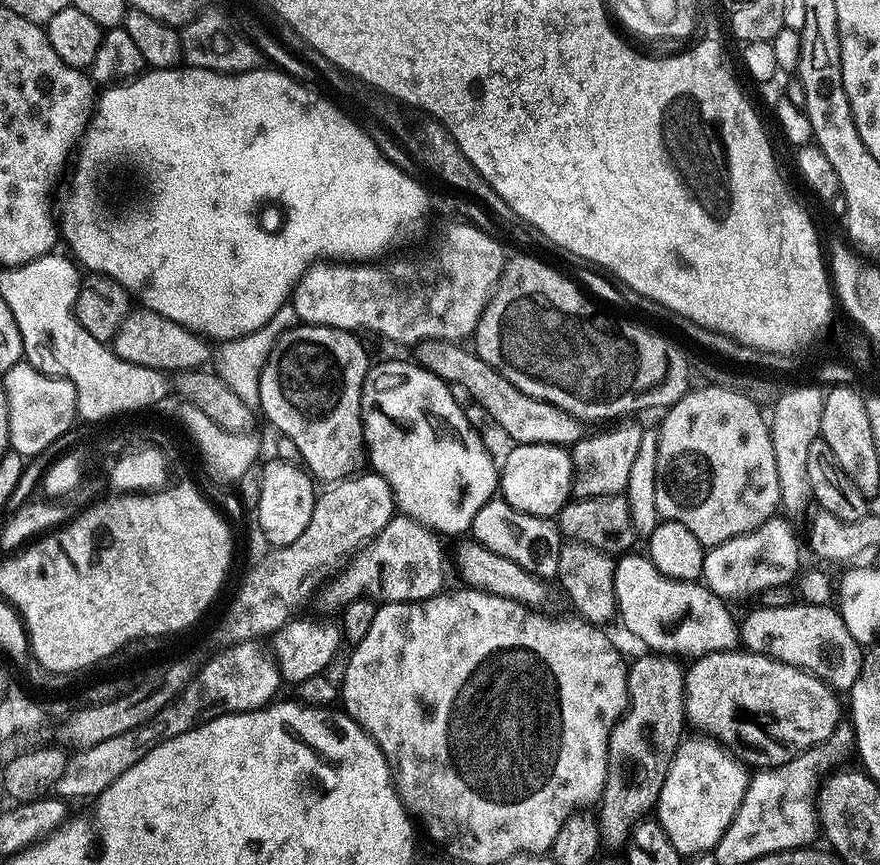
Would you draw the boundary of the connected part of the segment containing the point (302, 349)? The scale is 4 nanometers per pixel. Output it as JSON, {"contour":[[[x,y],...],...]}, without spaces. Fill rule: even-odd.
{"contour":[[[301,323],[280,335],[278,351],[272,351],[268,365],[262,370],[258,408],[264,411],[265,418],[277,428],[275,431],[279,435],[291,438],[294,446],[298,446],[303,467],[317,481],[339,482],[349,479],[359,469],[356,467],[360,459],[363,461],[366,456],[360,399],[370,359],[358,337],[342,328]]]}

